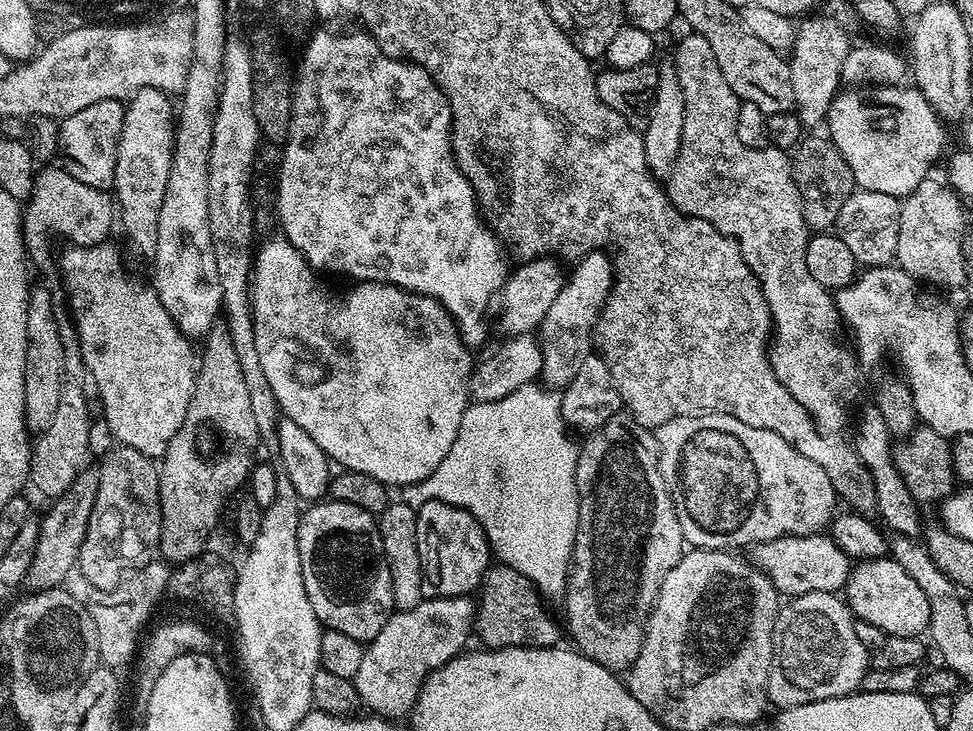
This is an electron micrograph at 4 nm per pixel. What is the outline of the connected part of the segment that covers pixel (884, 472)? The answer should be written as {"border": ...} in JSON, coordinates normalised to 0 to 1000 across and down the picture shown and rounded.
{"border":[[[894,553],[887,561],[882,580],[882,602],[884,607],[879,611],[880,622],[899,659],[901,702],[919,725],[918,729],[942,737],[950,724],[950,713],[948,714],[946,706],[947,696],[917,629],[919,602],[914,594],[914,584],[911,583],[903,554]]]}

